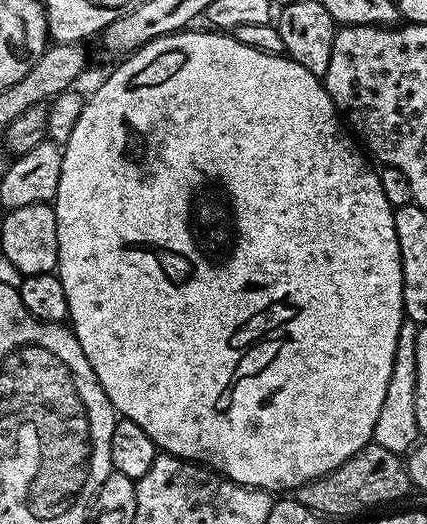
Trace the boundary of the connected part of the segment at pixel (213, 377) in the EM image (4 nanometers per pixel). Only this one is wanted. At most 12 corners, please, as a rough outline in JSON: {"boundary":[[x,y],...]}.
{"boundary":[[137,48],[62,148],[69,327],[167,456],[373,441],[394,209],[326,85]]}

